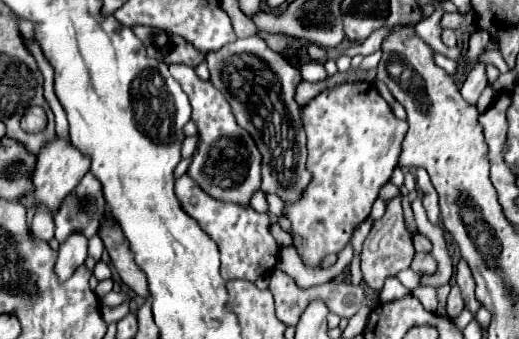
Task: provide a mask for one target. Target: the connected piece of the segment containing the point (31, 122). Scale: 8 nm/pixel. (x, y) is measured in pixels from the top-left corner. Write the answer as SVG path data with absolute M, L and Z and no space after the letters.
M29 107L21 119L21 127L29 133L37 133L41 131L43 127L47 125L47 119L45 119L45 111L41 107Z

